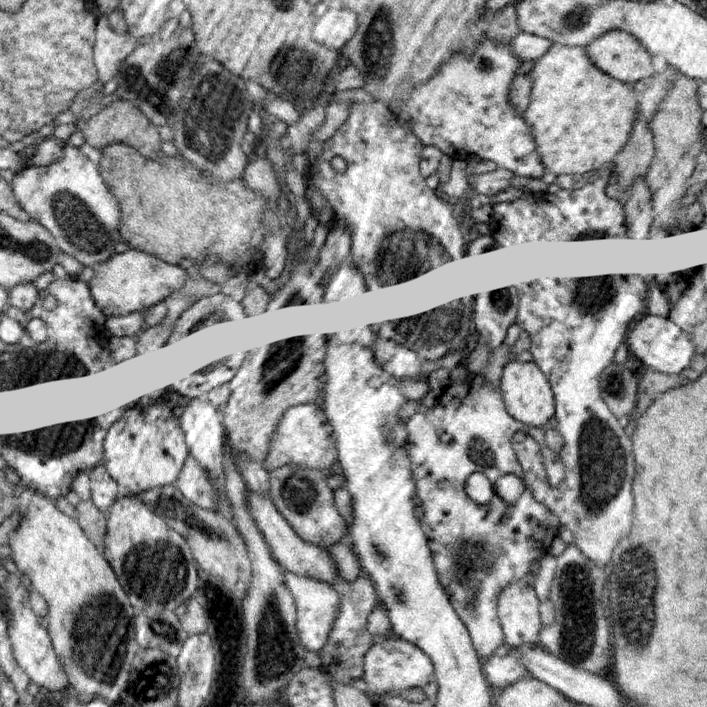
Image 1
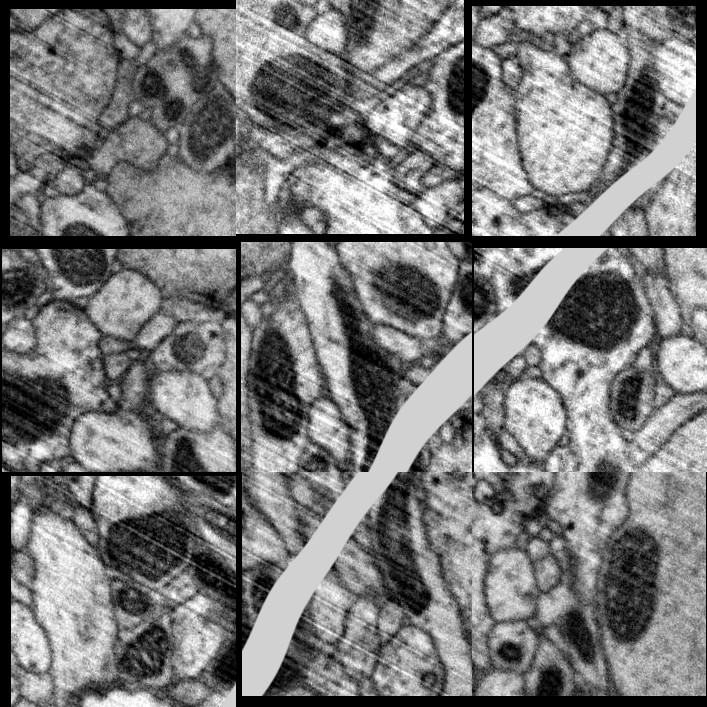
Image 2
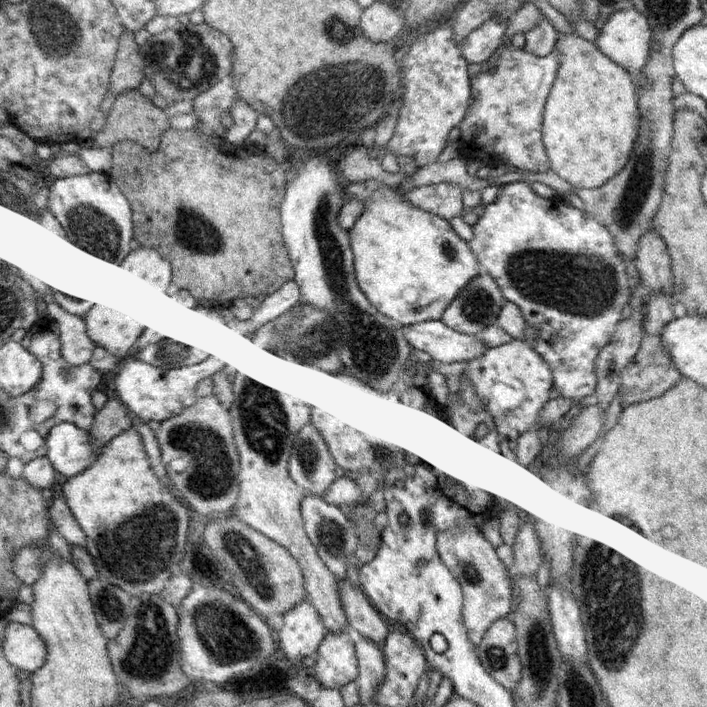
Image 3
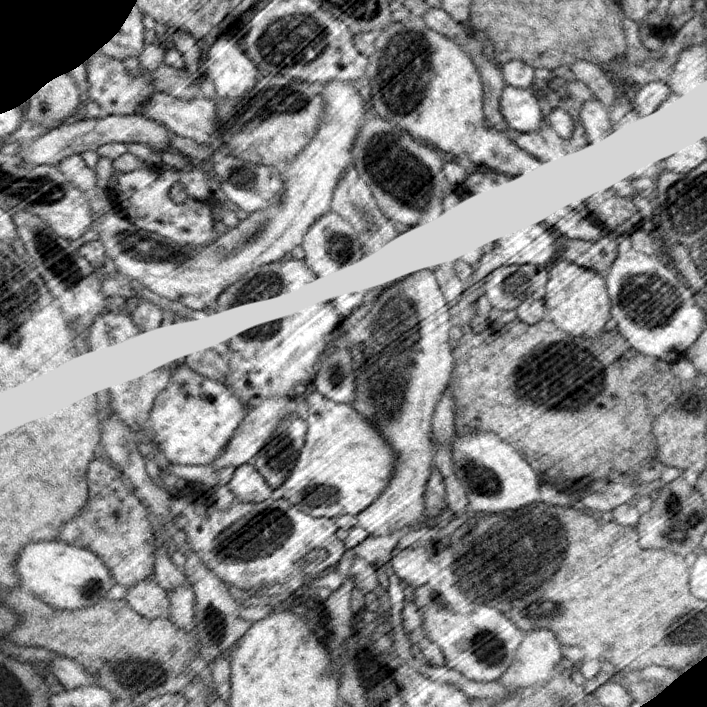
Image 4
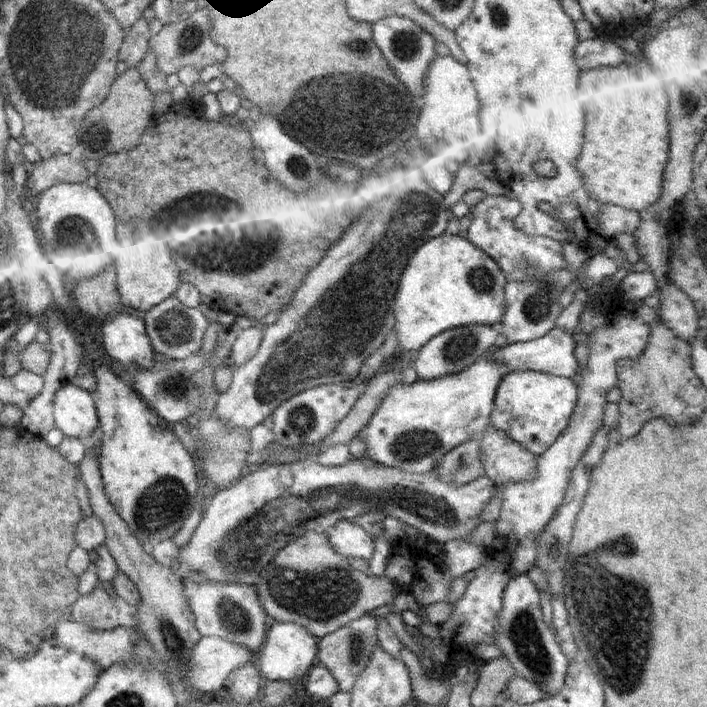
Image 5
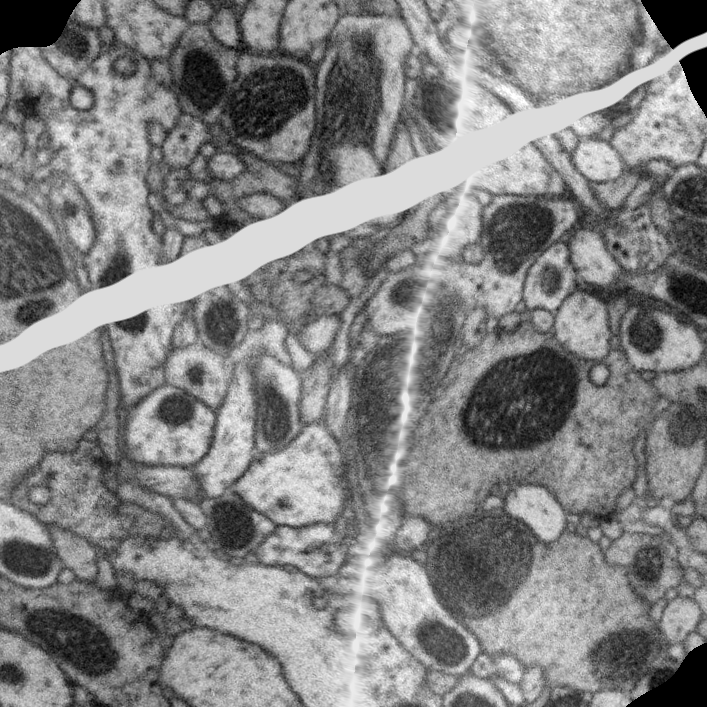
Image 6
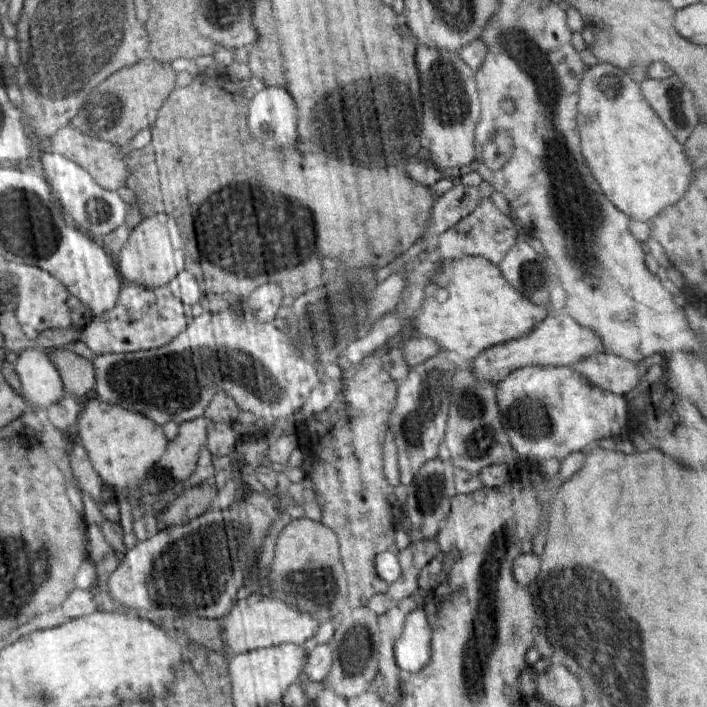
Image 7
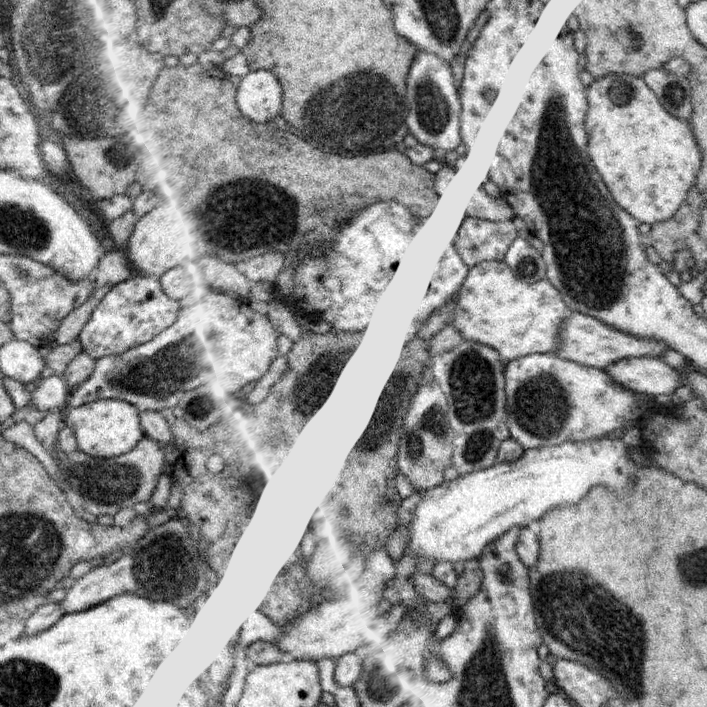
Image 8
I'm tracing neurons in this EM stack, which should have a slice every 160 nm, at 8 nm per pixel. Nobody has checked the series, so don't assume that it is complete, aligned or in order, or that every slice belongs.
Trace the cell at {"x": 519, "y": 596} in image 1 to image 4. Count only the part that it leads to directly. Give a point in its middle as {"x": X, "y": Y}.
{"x": 193, "y": 276}

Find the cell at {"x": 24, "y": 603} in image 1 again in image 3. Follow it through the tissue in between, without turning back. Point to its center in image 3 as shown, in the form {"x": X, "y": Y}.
{"x": 26, "y": 649}

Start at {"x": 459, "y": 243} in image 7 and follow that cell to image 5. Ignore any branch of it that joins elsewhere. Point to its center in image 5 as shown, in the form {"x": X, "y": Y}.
{"x": 520, "y": 256}

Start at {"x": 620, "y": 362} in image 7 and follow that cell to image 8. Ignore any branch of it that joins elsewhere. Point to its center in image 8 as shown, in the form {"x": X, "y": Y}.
{"x": 643, "y": 376}

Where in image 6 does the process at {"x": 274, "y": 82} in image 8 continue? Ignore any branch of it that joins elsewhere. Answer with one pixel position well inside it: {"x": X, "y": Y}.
{"x": 538, "y": 510}

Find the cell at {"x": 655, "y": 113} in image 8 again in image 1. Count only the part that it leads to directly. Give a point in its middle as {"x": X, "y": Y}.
{"x": 583, "y": 121}

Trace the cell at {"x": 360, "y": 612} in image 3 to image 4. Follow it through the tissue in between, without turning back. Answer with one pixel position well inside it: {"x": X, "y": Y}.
{"x": 60, "y": 141}

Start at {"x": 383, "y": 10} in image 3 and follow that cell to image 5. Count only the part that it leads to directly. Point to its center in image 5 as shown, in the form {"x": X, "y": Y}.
{"x": 369, "y": 0}

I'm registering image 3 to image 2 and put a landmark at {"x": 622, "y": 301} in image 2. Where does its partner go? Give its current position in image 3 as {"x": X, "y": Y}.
{"x": 617, "y": 278}

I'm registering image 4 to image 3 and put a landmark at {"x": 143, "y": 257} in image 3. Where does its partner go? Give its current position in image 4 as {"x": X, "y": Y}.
{"x": 592, "y": 314}

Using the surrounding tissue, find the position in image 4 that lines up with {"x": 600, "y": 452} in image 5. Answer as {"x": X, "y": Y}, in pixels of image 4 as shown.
{"x": 107, "y": 428}

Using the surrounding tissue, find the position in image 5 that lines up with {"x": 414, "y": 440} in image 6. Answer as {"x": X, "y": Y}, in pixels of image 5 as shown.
{"x": 350, "y": 251}

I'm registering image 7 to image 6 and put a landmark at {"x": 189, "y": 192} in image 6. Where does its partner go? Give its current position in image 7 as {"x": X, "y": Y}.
{"x": 414, "y": 558}

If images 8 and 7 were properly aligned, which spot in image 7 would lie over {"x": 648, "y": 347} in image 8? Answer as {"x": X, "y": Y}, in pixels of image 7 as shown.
{"x": 647, "y": 350}

